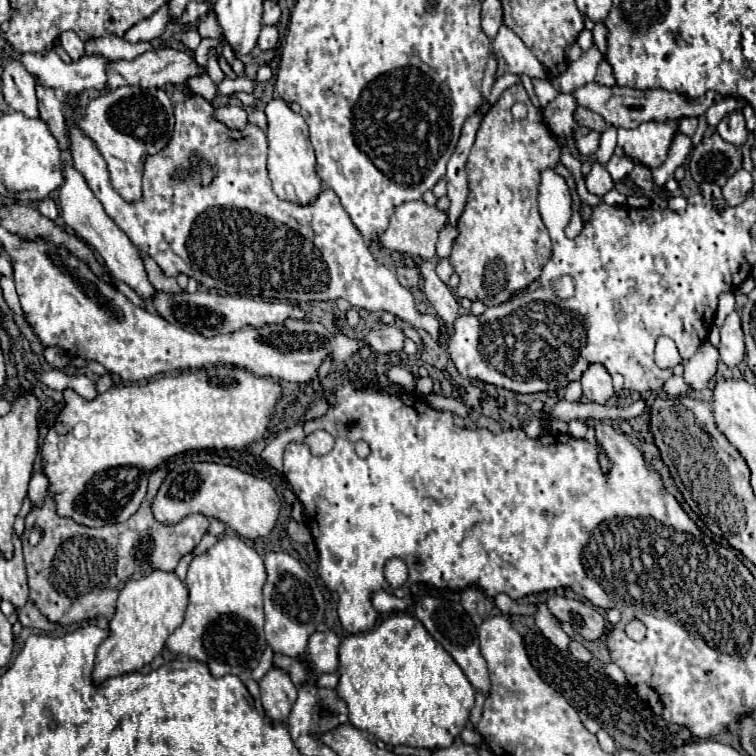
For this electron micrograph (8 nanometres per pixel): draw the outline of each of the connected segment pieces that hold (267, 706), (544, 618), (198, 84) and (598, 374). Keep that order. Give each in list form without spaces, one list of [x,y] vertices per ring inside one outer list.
[[[271,667],[265,677],[259,681],[261,687],[261,703],[269,719],[281,721],[289,715],[291,705],[297,699],[297,687],[291,683],[287,671],[279,671],[279,667]]]
[[[537,603],[533,617],[535,617],[535,625],[539,627],[539,631],[541,631],[553,645],[557,645],[559,649],[567,649],[567,645],[569,645],[571,639],[563,633],[561,623],[559,623],[559,621],[555,619],[555,615],[547,609],[547,603]]]
[[[209,75],[193,77],[187,85],[189,85],[189,89],[191,89],[193,93],[201,95],[201,97],[203,97],[203,99],[207,99],[209,103],[211,103],[215,97],[219,97],[219,95],[217,95],[217,87],[215,87],[215,83],[211,81],[211,77],[209,77]]]
[[[599,363],[597,365],[589,365],[589,369],[581,377],[581,385],[583,385],[583,395],[587,397],[587,401],[605,405],[613,397],[611,375]]]

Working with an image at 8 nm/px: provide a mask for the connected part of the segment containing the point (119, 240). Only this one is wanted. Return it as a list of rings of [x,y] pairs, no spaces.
[[[63,163],[63,175],[65,183],[59,187],[59,207],[61,207],[61,217],[67,227],[71,227],[77,237],[87,241],[95,251],[103,257],[107,269],[111,275],[115,275],[119,281],[127,283],[139,297],[153,299],[155,297],[155,287],[151,287],[151,281],[147,279],[147,271],[143,271],[143,257],[141,251],[129,241],[129,237],[113,223],[113,219],[103,211],[99,199],[93,195],[93,191],[87,187],[85,179],[75,171],[73,167],[67,167]]]

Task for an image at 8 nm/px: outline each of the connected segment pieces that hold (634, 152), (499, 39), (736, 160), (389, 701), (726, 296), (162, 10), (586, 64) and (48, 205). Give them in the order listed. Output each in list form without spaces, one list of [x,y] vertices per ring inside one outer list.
[[[647,121],[635,129],[617,129],[619,131],[619,147],[627,157],[637,163],[653,169],[663,165],[667,159],[669,147],[679,131],[679,125],[665,125]]]
[[[501,25],[493,39],[493,51],[499,61],[499,73],[525,73],[531,79],[547,79],[547,69],[507,25]]]
[[[715,131],[705,137],[689,155],[689,171],[697,183],[717,183],[723,187],[741,169],[741,149],[721,139]]]
[[[393,613],[371,631],[345,637],[337,673],[337,691],[347,701],[349,723],[387,745],[451,747],[475,705],[475,687],[461,667],[409,613]]]
[[[727,291],[719,297],[719,307],[717,307],[717,315],[715,315],[715,325],[721,327],[725,317],[735,309],[735,297],[733,297],[733,291]]]
[[[163,5],[159,7],[149,19],[143,19],[139,21],[135,27],[131,27],[127,33],[125,33],[125,39],[129,41],[145,41],[145,39],[155,39],[163,33],[165,29],[165,23],[167,23],[167,17],[169,17],[169,7]]]
[[[593,43],[591,49],[583,51],[583,55],[581,55],[577,61],[569,63],[567,69],[565,69],[561,75],[551,77],[549,83],[551,83],[557,91],[561,91],[561,93],[571,93],[573,89],[577,89],[577,87],[587,85],[587,83],[593,81],[593,77],[595,77],[595,73],[597,73],[597,65],[599,65],[601,61],[603,61],[603,53],[601,53],[601,51],[595,47],[595,43]]]
[[[43,199],[43,201],[39,201],[39,205],[37,205],[37,209],[41,211],[41,215],[45,215],[45,217],[49,217],[49,219],[57,219],[57,215],[59,215],[59,211],[57,211],[57,205],[55,205],[55,201],[53,199]]]

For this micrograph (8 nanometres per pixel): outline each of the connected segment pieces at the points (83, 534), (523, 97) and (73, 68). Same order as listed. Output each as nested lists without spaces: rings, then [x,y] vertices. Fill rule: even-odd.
[[[165,467],[155,469],[149,477],[147,499],[141,503],[139,511],[131,515],[131,519],[107,527],[83,527],[73,519],[63,519],[55,511],[51,493],[45,495],[41,507],[31,509],[25,517],[25,533],[21,535],[29,577],[29,597],[49,621],[71,625],[89,621],[89,617],[95,617],[97,613],[111,619],[115,615],[119,589],[125,581],[147,575],[155,569],[173,571],[179,559],[199,545],[209,527],[205,515],[187,515],[175,525],[163,525],[151,515],[155,491],[159,491],[165,477]],[[33,525],[43,529],[43,539],[35,547],[27,541],[27,531]]]
[[[515,83],[505,89],[499,101],[483,117],[467,159],[469,199],[457,223],[459,237],[455,239],[449,257],[453,269],[461,277],[455,289],[459,299],[467,297],[471,301],[481,301],[485,307],[499,305],[541,275],[543,265],[551,257],[551,239],[537,209],[539,171],[545,167],[553,167],[565,177],[571,189],[573,213],[566,227],[566,236],[573,239],[582,231],[581,199],[573,175],[561,165],[559,155],[557,139],[543,123],[539,109],[529,101],[523,85]],[[515,103],[525,103],[529,109],[523,121],[515,121],[511,115]]]
[[[55,51],[47,53],[23,53],[17,57],[19,63],[43,83],[43,87],[59,89],[63,93],[81,93],[83,89],[105,89],[105,57],[81,57],[73,63],[63,63]]]

